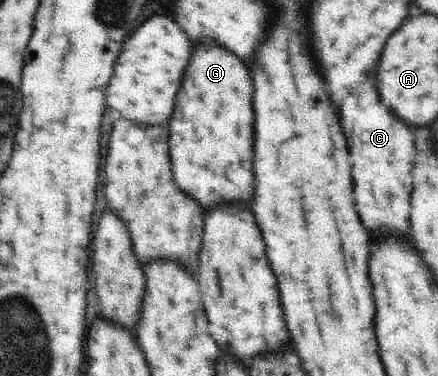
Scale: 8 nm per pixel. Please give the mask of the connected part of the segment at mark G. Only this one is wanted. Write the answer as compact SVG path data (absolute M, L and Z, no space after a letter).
M192 43L192 59L184 75L184 83L176 95L170 125L169 148L174 181L182 191L194 197L202 207L230 203L246 203L254 191L254 111L252 111L252 75L248 67L224 51L218 43Z

